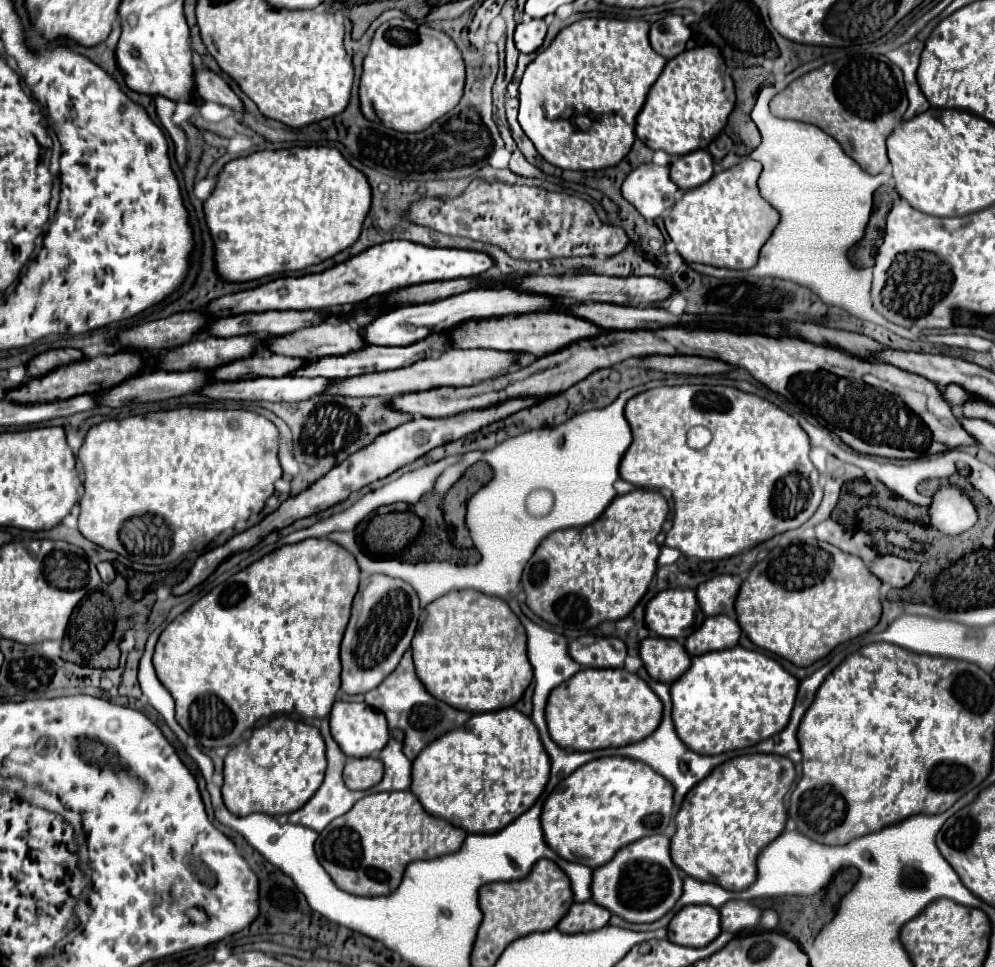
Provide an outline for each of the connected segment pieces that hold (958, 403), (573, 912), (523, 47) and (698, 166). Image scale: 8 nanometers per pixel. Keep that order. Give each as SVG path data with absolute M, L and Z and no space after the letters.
M949 384L945 390L943 390L943 398L949 406L955 406L955 408L961 408L967 400L977 400L977 394L973 392L967 392L965 388L957 386L957 384Z
M593 900L583 902L583 904L573 904L569 908L569 912L565 914L565 918L561 918L561 922L557 924L559 932L565 934L573 934L573 932L591 932L597 928L603 928L611 918L611 912L599 904L595 904Z
M545 20L521 22L521 24L515 28L515 46L517 46L517 50L523 52L523 54L535 52L535 50L543 44L545 32L547 32Z
M695 150L691 154L679 156L671 164L671 178L683 190L701 186L711 176L713 176L713 158L707 150Z

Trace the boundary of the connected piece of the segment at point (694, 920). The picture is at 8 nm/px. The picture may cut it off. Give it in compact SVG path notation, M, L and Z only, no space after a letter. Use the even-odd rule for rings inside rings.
M707 904L681 908L669 924L669 940L681 946L703 948L719 934L719 910Z

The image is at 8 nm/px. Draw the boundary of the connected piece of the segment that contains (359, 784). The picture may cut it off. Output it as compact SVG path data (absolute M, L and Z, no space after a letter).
M351 758L343 770L349 790L369 790L383 778L383 762L379 758Z

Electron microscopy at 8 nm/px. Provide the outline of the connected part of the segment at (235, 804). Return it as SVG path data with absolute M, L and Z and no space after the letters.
M273 718L225 756L223 802L237 816L255 810L263 814L289 814L299 810L317 792L325 768L325 742L315 726L301 720Z

